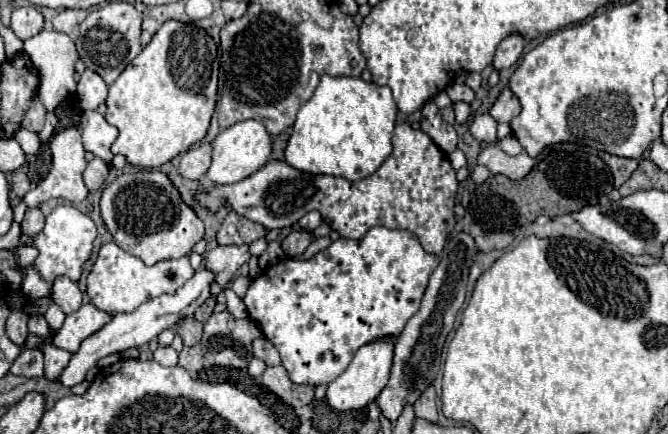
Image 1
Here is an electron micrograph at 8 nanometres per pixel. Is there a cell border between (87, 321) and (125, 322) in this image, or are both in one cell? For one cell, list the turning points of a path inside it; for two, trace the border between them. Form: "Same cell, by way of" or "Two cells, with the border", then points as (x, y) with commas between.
Two cells, with the border (72, 354), (76, 353), (80, 348), (81, 342), (86, 337), (89, 337), (108, 323), (111, 316)

